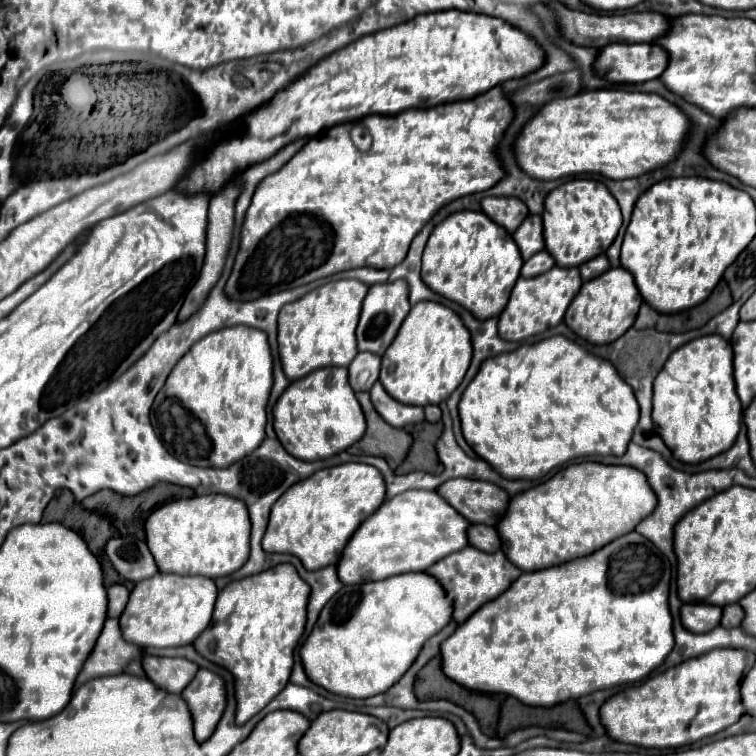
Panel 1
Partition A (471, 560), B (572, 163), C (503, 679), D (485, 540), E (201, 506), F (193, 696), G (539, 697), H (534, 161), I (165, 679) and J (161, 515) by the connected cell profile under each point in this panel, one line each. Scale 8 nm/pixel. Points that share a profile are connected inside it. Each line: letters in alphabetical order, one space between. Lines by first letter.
A
B H
C G
D
E J
F
I

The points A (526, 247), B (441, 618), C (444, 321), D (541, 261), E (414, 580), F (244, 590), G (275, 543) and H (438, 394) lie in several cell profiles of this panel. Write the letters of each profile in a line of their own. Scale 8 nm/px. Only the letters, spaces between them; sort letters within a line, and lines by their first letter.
A
B E
C H
D
F
G

